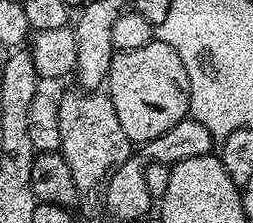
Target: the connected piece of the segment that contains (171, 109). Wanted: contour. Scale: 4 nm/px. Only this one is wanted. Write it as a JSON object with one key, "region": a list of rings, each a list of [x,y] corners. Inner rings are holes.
{"region":[[[158,39],[133,51],[116,52],[107,72],[105,89],[132,143],[152,141],[157,135],[165,135],[169,127],[188,116],[191,108],[191,84],[185,63],[181,63],[181,55],[177,55],[169,43]]]}

